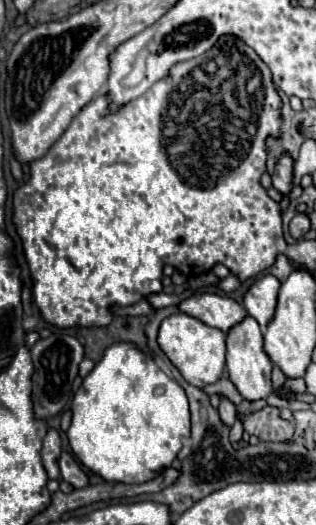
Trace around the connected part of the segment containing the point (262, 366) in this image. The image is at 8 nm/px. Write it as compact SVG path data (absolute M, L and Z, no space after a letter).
M247 316L243 322L239 322L237 326L233 326L227 332L227 372L229 372L229 380L237 386L243 400L249 400L249 402L265 400L273 394L271 370L273 370L273 364L263 350L263 334L259 330L259 324L257 324L255 318Z

